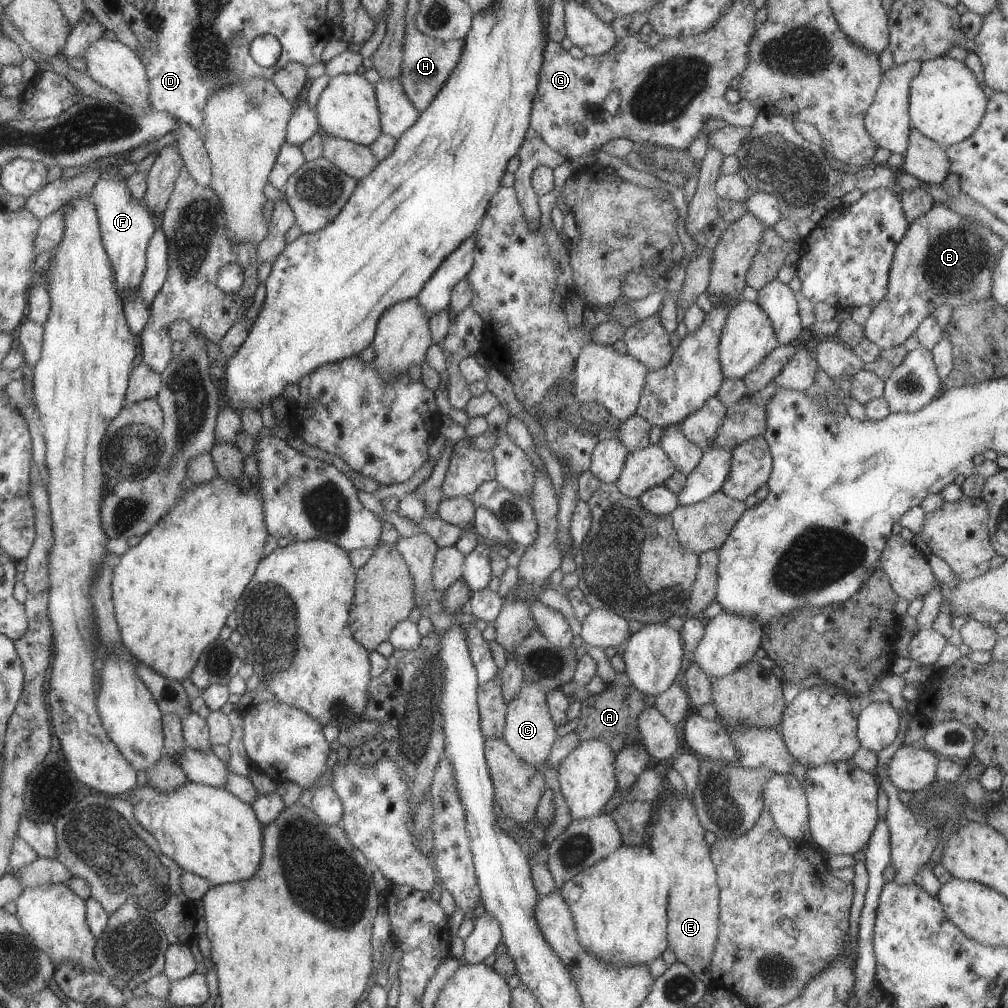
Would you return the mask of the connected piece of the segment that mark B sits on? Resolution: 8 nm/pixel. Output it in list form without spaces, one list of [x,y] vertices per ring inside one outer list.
[[[934,202],[934,206],[923,216],[908,224],[907,231],[894,249],[889,266],[887,292],[863,324],[863,337],[877,345],[879,350],[888,350],[903,345],[917,330],[917,326],[941,304],[951,309],[965,306],[973,300],[985,300],[991,295],[991,272],[995,269],[997,254],[1005,242],[979,222],[969,222],[965,216],[955,214],[945,202]]]

